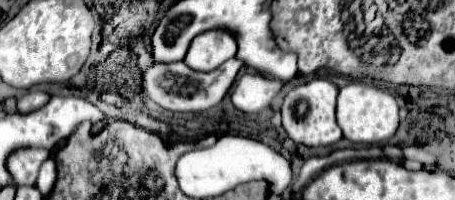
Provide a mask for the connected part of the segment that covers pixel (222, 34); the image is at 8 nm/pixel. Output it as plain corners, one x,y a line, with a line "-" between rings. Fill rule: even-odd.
209,30
197,34
183,58
183,62
199,72
211,72
225,60
235,56
237,44
227,30

